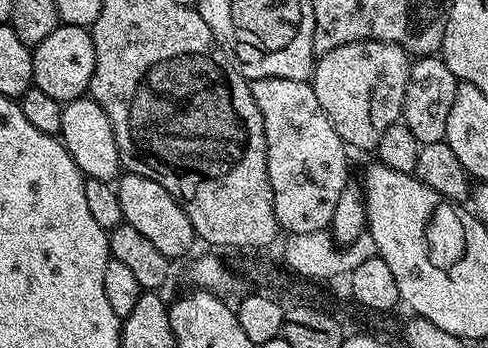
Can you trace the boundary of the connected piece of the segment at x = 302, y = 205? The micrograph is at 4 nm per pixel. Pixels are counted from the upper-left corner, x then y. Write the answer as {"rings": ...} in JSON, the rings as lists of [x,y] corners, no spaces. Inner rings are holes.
{"rings":[[[254,78],[249,87],[265,125],[267,172],[278,227],[286,235],[326,229],[335,216],[339,192],[351,178],[345,141],[327,120],[309,82]]]}

